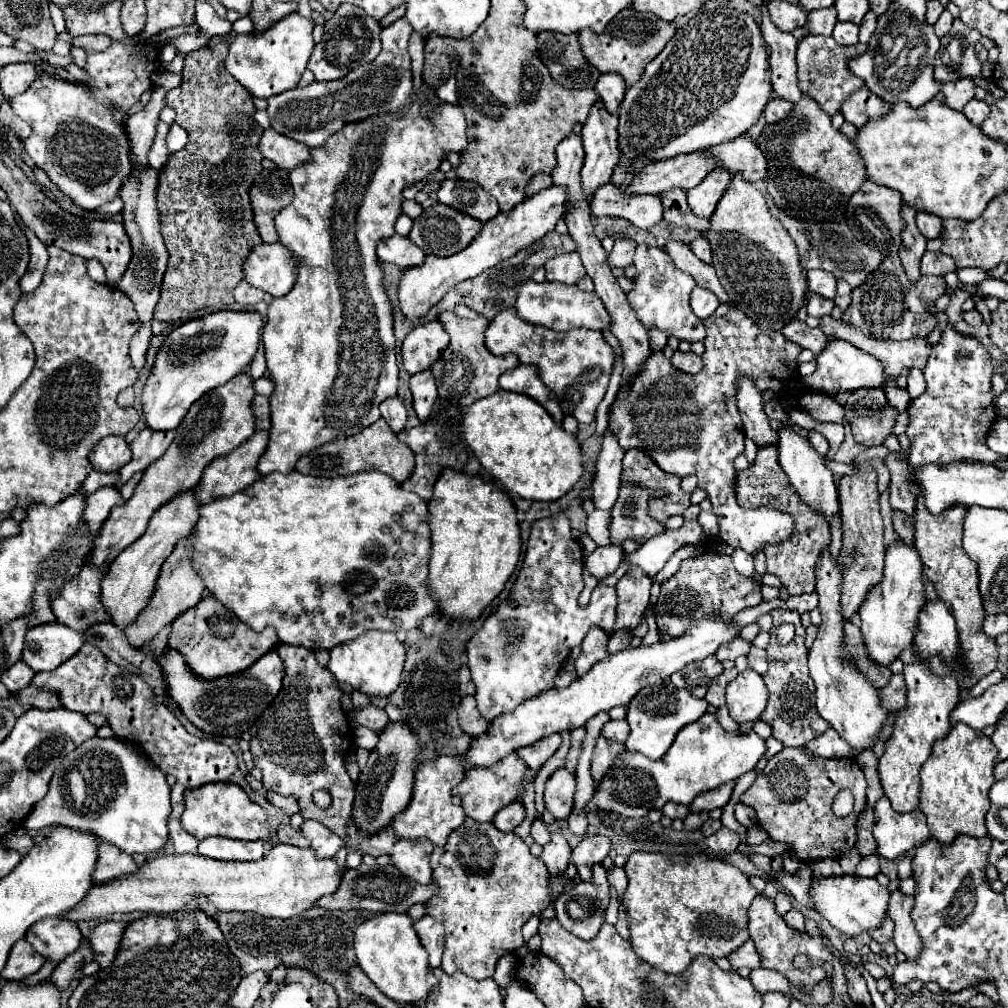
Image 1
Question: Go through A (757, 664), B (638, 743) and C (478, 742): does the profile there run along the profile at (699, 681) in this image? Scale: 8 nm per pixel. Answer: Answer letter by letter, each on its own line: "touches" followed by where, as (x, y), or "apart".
A: apart
B: touches (685, 689)
C: touches (687, 664)

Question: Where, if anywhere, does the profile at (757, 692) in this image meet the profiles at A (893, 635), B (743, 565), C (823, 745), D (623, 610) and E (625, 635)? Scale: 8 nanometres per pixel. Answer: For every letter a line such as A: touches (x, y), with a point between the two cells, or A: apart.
A: apart
B: apart
C: apart
D: apart
E: apart

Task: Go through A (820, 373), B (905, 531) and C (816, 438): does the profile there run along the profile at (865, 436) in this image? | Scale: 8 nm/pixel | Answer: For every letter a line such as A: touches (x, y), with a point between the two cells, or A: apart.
A: touches (867, 387)
B: apart
C: apart

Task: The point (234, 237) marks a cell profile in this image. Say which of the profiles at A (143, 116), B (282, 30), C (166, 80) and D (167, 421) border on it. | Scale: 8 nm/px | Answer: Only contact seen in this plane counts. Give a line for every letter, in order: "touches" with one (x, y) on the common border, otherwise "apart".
A: touches (165, 98)
B: touches (223, 62)
C: touches (178, 85)
D: touches (193, 318)

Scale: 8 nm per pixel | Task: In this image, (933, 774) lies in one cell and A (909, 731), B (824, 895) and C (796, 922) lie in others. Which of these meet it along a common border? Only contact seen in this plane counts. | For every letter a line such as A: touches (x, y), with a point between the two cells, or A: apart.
A: touches (924, 763)
B: apart
C: apart

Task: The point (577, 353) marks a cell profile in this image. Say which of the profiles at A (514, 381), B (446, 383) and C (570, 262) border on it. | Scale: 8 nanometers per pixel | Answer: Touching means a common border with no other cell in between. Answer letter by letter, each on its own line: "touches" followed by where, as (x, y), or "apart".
A: touches (545, 384)
B: touches (486, 345)
C: apart

